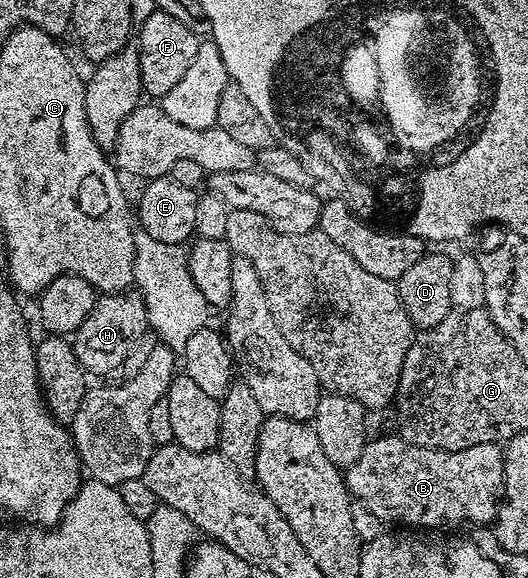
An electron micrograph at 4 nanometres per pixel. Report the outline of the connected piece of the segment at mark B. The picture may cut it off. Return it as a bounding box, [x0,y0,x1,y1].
[346,434,503,530]

